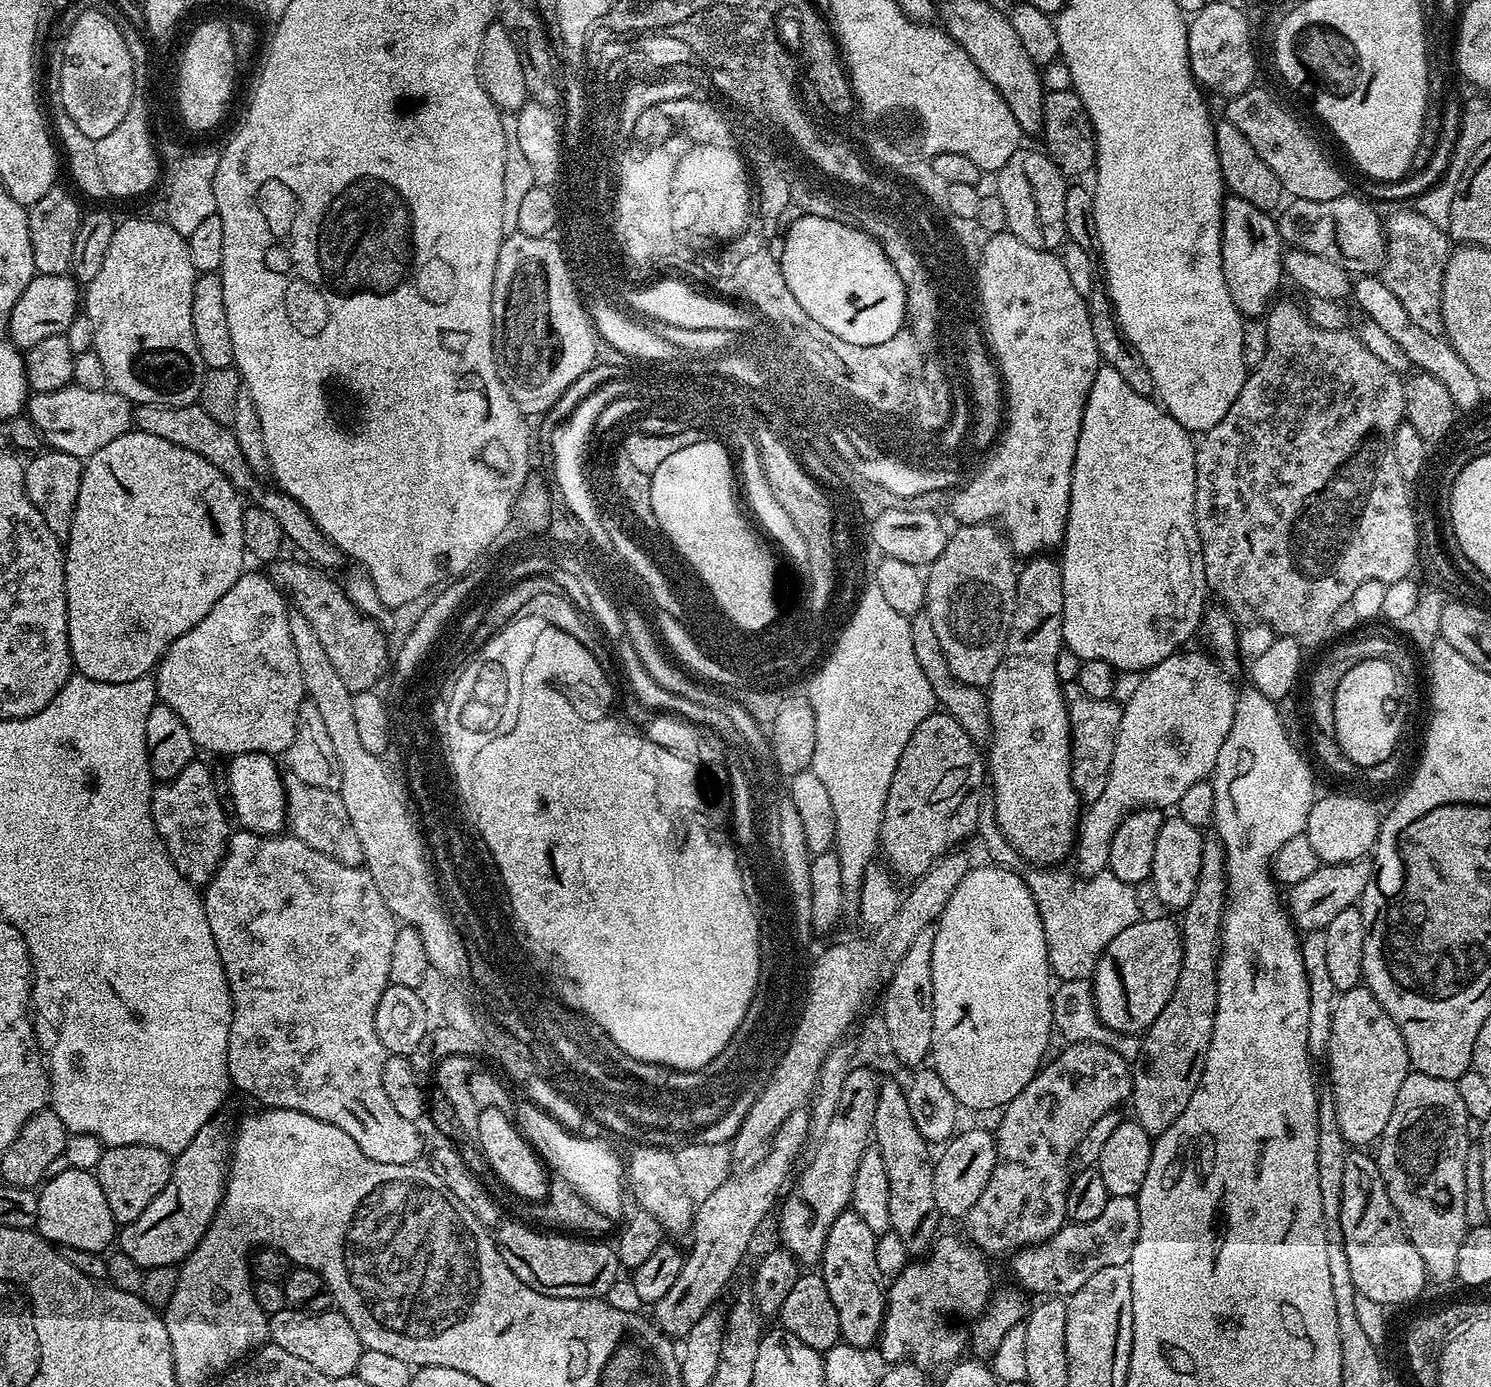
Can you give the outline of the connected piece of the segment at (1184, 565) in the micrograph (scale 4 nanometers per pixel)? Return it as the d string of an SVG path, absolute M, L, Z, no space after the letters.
M1102 366L1098 370L1098 374L1094 378L1094 382L1090 386L1090 394L1088 401L1084 407L1084 421L1082 422L1082 430L1078 438L1078 450L1074 458L1074 470L1072 471L1072 485L1070 486L1070 506L1068 507L1068 521L1066 522L1066 530L1064 531L1064 543L1062 545L1062 553L1064 552L1064 560L1060 564L1060 573L1064 579L1064 621L1062 622L1062 630L1064 631L1064 647L1069 648L1074 654L1078 654L1080 661L1101 660L1106 662L1112 668L1121 672L1147 672L1149 668L1153 668L1158 662L1162 662L1168 656L1173 656L1175 652L1181 651L1185 647L1184 644L1192 635L1197 635L1198 627L1201 625L1203 614L1206 610L1204 604L1204 596L1206 597L1206 581L1204 578L1204 563L1202 562L1202 550L1200 549L1200 539L1198 538L1198 530L1196 529L1196 519L1194 518L1194 486L1196 485L1196 444L1194 443L1193 433L1187 432L1180 423L1169 416L1163 407L1155 399L1138 394L1129 386L1124 379L1118 374L1118 370Z

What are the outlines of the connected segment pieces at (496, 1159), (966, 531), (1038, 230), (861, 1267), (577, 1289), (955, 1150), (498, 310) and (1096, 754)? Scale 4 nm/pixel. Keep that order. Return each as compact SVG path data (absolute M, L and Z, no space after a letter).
M493 1108L483 1109L478 1118L478 1138L478 1144L488 1159L489 1169L493 1173L496 1171L495 1179L504 1183L512 1196L525 1201L541 1201L548 1195L550 1176L546 1165L524 1140L524 1135L516 1129L509 1113Z
M985 522L960 524L957 529L956 533L953 531L949 535L942 554L938 554L938 558L927 569L926 613L938 634L942 654L946 656L954 678L975 688L987 689L988 683L994 678L994 670L998 670L998 662L1010 634L1010 622L1014 618L1018 560L999 527Z
M1021 146L1014 154L1010 154L1010 162L1002 166L995 173L996 188L995 195L1002 198L1002 207L1006 209L1007 231L1014 238L1026 242L1026 246L1034 246L1034 250L1043 252L1056 252L1060 243L1065 243L1066 233L1064 230L1064 215L1066 214L1066 190L1068 184L1066 177L1060 167L1049 158L1043 151Z
M849 1210L836 1219L834 1226L830 1226L822 1245L824 1285L830 1294L830 1302L834 1302L834 1310L838 1310L843 1343L852 1344L855 1348L867 1349L868 1343L877 1339L880 1327L884 1324L886 1288L874 1262L876 1237L864 1225L862 1218Z
M501 1223L495 1229L494 1239L506 1266L526 1286L543 1296L598 1300L607 1297L616 1284L616 1275L622 1272L615 1247L595 1244L592 1238L577 1238L572 1234L557 1234L552 1230L537 1230L527 1223Z
M968 1128L957 1131L952 1139L943 1145L944 1153L935 1157L932 1165L934 1174L934 1202L937 1213L941 1217L949 1216L956 1220L967 1217L974 1202L982 1198L982 1190L986 1190L986 1182L990 1182L990 1174L994 1163L996 1137L984 1128Z
M521 234L514 236L505 236L504 244L498 250L498 266L494 270L494 294L492 295L492 339L494 347L494 355L496 364L499 366L500 375L508 382L508 386L512 388L513 396L519 400L520 405L527 409L529 418L536 418L541 414L547 414L552 409L555 409L563 398L564 391L571 386L575 380L580 380L592 368L592 363L598 360L596 355L596 341L598 339L597 331L593 327L592 317L588 313L588 309L580 298L578 292L571 288L568 279L571 278L568 273L567 262L564 260L564 249L554 239L547 236L544 237L526 237Z
M1079 690L1071 691L1065 691L1064 704L1068 708L1068 721L1072 727L1072 781L1081 801L1091 802L1102 795L1102 786L1106 786L1122 708L1115 699L1099 700Z

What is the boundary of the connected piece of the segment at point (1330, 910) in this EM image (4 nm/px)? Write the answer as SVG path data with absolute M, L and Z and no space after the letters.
M1371 859L1351 860L1350 862L1342 862L1341 864L1321 863L1319 868L1314 870L1314 874L1310 874L1310 878L1302 878L1302 882L1291 885L1286 892L1286 911L1292 917L1292 923L1296 925L1301 933L1316 932L1319 933L1330 923L1334 917L1342 910L1359 905L1360 896L1366 890L1366 882L1370 882L1372 877Z

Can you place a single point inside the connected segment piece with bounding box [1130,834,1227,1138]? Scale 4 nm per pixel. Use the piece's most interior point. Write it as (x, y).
(1166, 1071)

